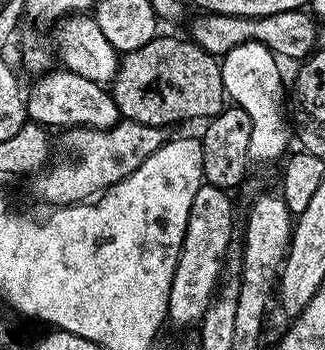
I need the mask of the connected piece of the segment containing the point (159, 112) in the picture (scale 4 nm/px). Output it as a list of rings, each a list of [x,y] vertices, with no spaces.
[[[159,34],[144,46],[125,53],[118,61],[118,73],[112,81],[112,95],[118,107],[119,117],[147,124],[149,128],[165,129],[166,124],[178,124],[181,120],[209,121],[222,112],[228,97],[222,85],[222,66],[219,57],[205,52],[193,39],[181,40],[178,36]]]

